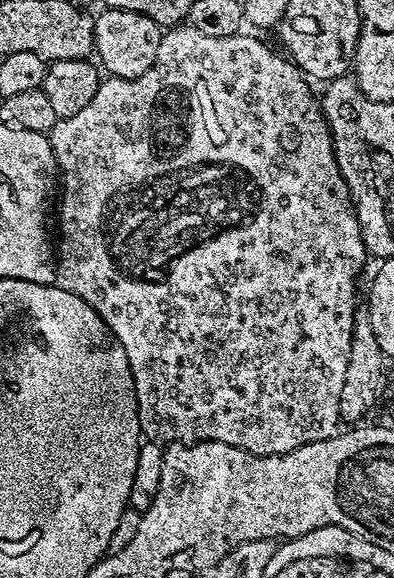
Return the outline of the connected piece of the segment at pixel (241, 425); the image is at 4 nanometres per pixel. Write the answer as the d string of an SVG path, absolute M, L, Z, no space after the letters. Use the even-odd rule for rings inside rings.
M178 24L166 29L161 36L159 44L159 56L147 72L143 72L134 78L106 77L95 92L91 104L87 108L75 112L75 116L58 118L55 128L50 130L47 137L53 155L57 161L60 177L63 179L61 194L61 239L55 242L55 257L57 259L56 285L62 286L67 292L79 296L91 308L95 308L97 315L104 320L110 332L117 337L117 342L127 352L127 364L131 364L131 376L135 384L135 396L137 397L137 411L139 412L139 424L142 435L150 442L168 444L170 442L183 442L192 444L195 442L222 442L231 444L235 448L243 448L252 454L286 454L295 448L303 448L312 442L327 440L338 433L342 425L340 400L343 396L343 380L347 377L347 360L351 360L351 340L353 339L353 325L359 313L357 307L357 273L361 265L367 259L365 237L361 234L361 221L357 218L357 211L351 201L349 185L341 174L341 164L334 149L333 135L330 133L329 124L325 118L322 103L313 95L313 90L308 86L310 83L303 77L301 70L284 53L276 54L265 42L252 38L248 32L242 32L235 36L203 36L194 26ZM225 166L229 167L229 174L253 174L253 182L261 182L261 194L253 194L245 182L221 182L221 174L225 174Z

